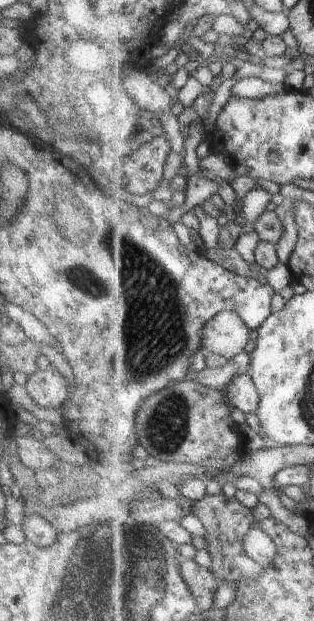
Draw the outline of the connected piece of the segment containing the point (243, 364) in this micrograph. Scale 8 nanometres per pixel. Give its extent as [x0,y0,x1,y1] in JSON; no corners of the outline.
[184,349,251,389]

